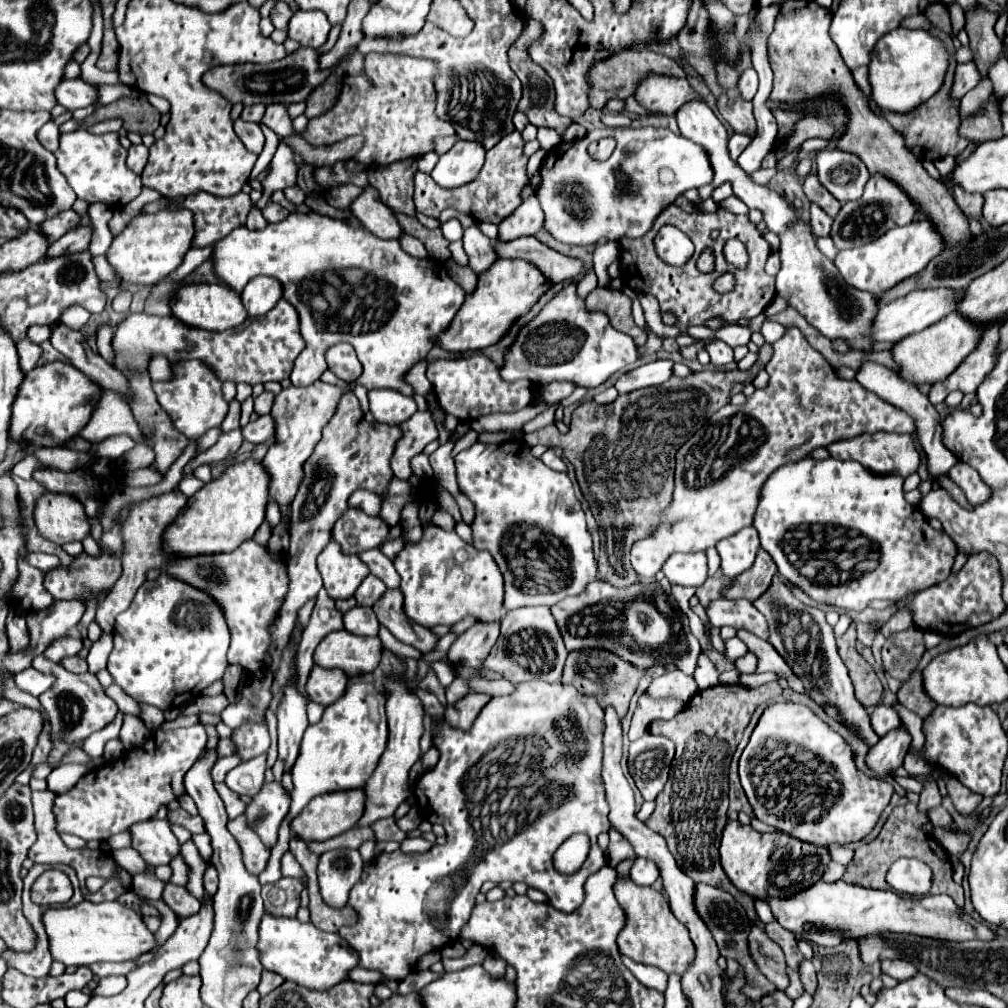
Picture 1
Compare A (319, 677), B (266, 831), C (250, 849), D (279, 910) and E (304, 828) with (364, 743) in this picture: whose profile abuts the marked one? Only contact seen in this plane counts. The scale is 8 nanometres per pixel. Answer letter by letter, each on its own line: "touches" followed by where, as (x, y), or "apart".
A: touches (338, 698)
B: touches (283, 821)
C: touches (268, 863)
D: touches (272, 882)
E: touches (313, 798)

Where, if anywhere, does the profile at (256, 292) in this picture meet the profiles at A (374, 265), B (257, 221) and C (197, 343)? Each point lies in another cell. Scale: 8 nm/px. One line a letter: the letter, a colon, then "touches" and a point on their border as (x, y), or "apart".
A: touches (267, 276)
B: apart
C: touches (267, 311)

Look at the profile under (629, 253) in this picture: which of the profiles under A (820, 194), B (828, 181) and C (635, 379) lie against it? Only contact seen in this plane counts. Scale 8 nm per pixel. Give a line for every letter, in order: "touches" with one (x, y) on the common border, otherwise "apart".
A: apart
B: apart
C: apart

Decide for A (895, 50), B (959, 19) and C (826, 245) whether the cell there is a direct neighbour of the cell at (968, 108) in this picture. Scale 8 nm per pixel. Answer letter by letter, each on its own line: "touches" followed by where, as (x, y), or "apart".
A: apart
B: apart
C: apart

